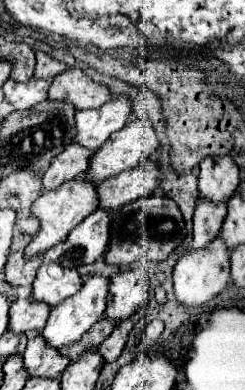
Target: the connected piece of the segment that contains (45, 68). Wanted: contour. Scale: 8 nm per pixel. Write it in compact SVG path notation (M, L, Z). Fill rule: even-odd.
M37 53L37 67L35 67L35 77L37 77L37 79L47 79L47 81L51 81L53 77L61 75L65 69L67 69L65 63L55 61L55 59L51 59L51 57L45 55L45 53Z

